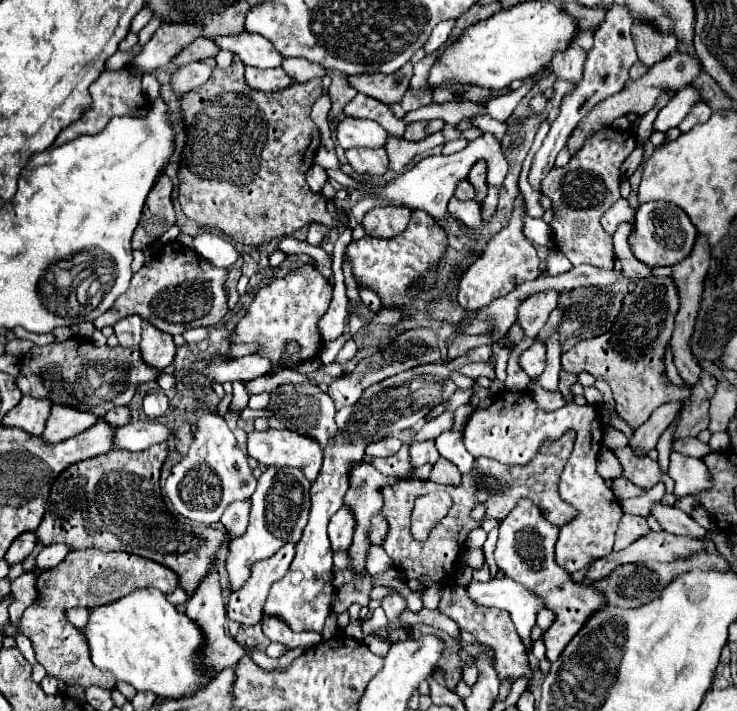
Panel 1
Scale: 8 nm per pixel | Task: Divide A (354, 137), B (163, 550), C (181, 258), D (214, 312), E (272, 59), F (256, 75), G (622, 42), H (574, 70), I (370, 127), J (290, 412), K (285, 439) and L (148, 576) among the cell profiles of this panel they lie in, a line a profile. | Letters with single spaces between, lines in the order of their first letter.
A I
B
C D
E
F
G
H
J
K
L

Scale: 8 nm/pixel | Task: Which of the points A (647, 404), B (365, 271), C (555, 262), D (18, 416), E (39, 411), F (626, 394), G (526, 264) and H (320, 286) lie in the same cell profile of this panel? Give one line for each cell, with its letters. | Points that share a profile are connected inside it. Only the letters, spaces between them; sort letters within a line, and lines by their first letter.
A F
B
C
D E
G
H

